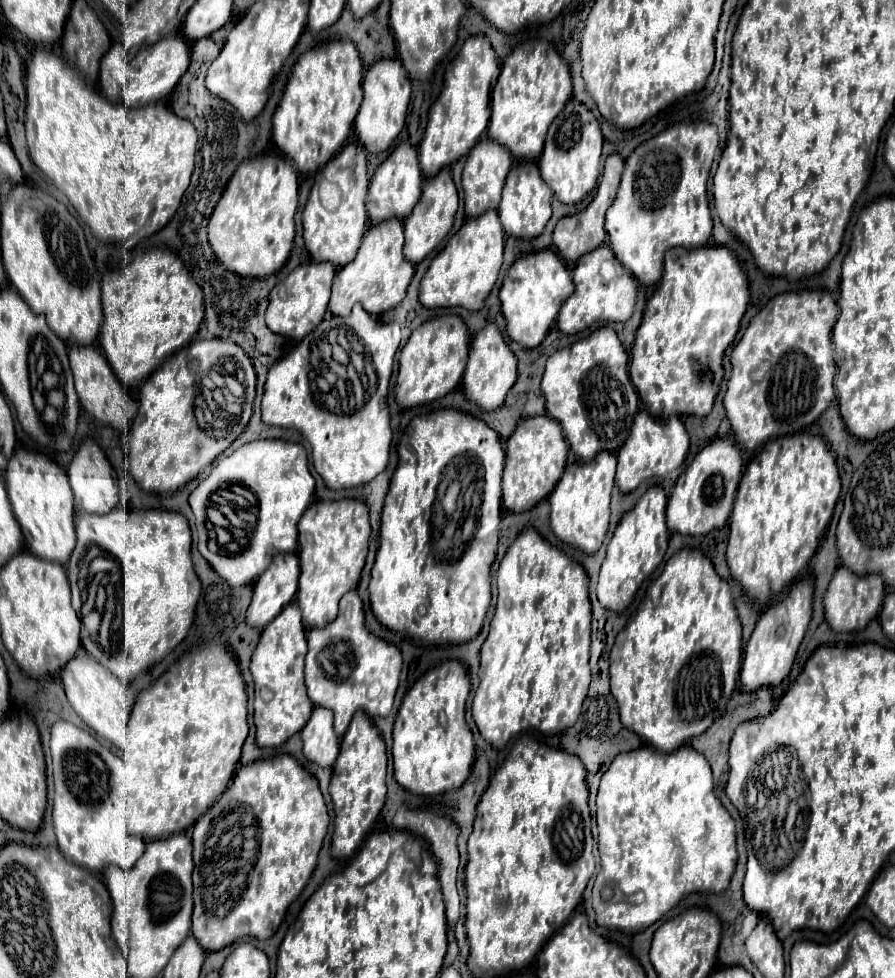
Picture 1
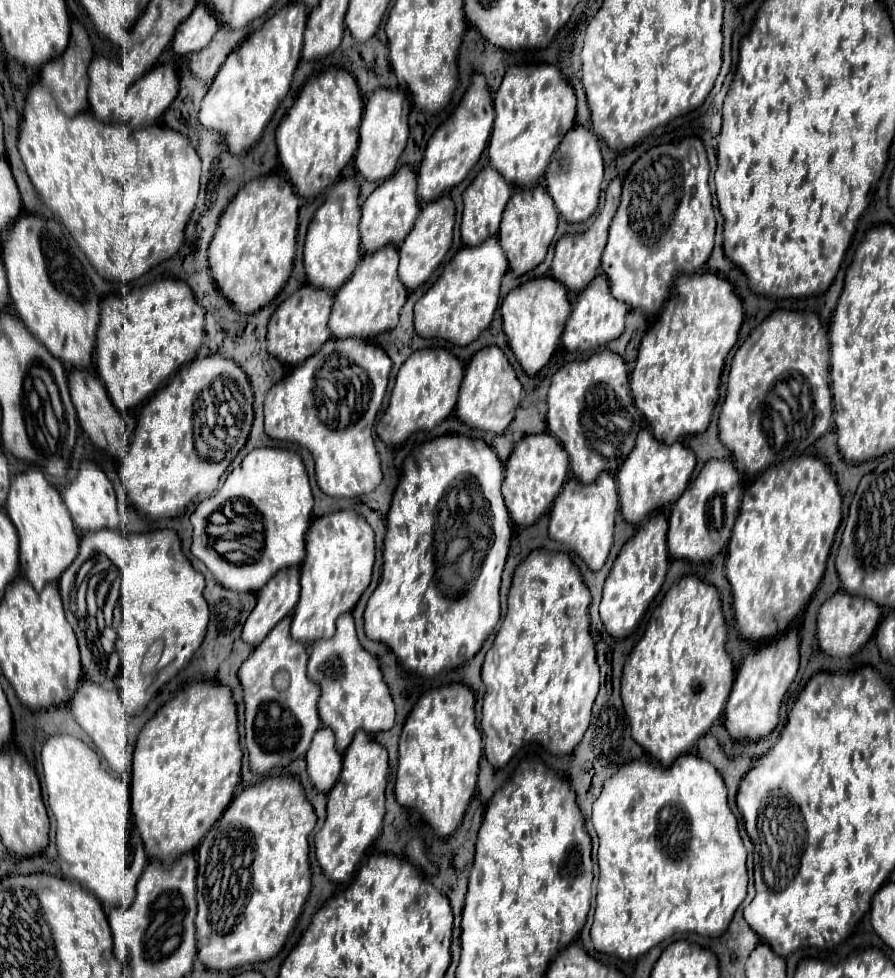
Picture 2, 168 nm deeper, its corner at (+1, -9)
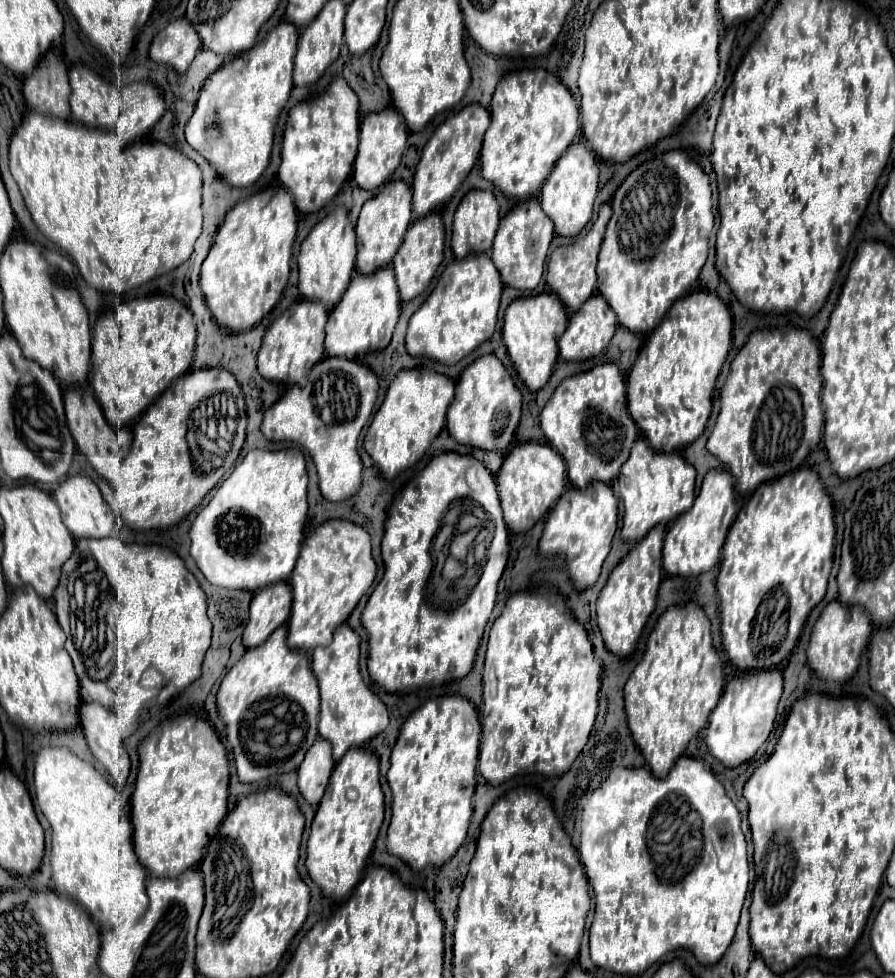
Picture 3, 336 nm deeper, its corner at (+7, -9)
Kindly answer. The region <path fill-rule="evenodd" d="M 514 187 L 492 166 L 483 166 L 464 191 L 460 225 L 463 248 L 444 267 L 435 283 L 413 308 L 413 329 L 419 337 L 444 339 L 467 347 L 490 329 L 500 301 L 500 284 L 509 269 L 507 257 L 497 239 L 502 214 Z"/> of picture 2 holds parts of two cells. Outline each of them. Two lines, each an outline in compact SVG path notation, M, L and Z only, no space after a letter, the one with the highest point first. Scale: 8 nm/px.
M483 166L477 173L474 181L464 191L464 209L460 225L461 239L465 247L477 247L484 243L488 237L497 236L502 214L513 195L514 187L508 185L504 177L497 173L492 166Z
M497 236L477 247L458 250L435 283L413 308L413 329L419 337L444 339L457 347L467 347L490 329L500 301L500 284L509 269Z

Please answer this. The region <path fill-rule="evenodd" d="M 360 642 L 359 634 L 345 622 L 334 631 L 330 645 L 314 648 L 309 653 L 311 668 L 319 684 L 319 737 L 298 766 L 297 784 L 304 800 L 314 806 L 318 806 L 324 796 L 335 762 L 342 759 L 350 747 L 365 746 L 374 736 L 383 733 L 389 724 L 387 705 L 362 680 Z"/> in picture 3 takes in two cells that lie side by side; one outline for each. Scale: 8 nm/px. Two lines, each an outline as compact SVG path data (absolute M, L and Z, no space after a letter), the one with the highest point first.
M345 622L334 631L330 645L314 648L309 653L320 693L318 734L330 742L335 762L342 759L350 747L365 746L374 736L383 733L389 724L387 705L362 680L360 642L359 634Z
M320 736L317 737L297 770L298 789L307 803L319 805L334 767L330 742Z

